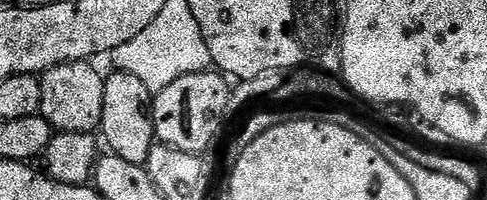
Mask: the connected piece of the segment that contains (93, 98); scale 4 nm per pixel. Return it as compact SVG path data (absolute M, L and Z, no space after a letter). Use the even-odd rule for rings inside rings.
M69 61L41 74L41 116L51 130L60 133L94 133L101 126L106 77L93 69L90 61Z

